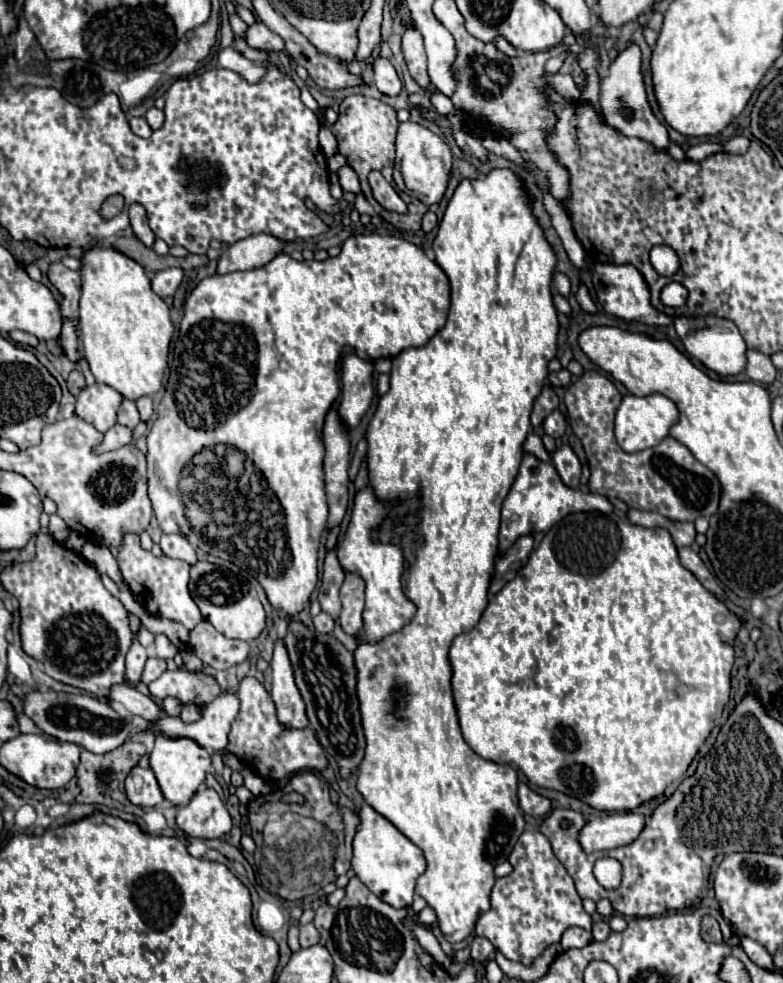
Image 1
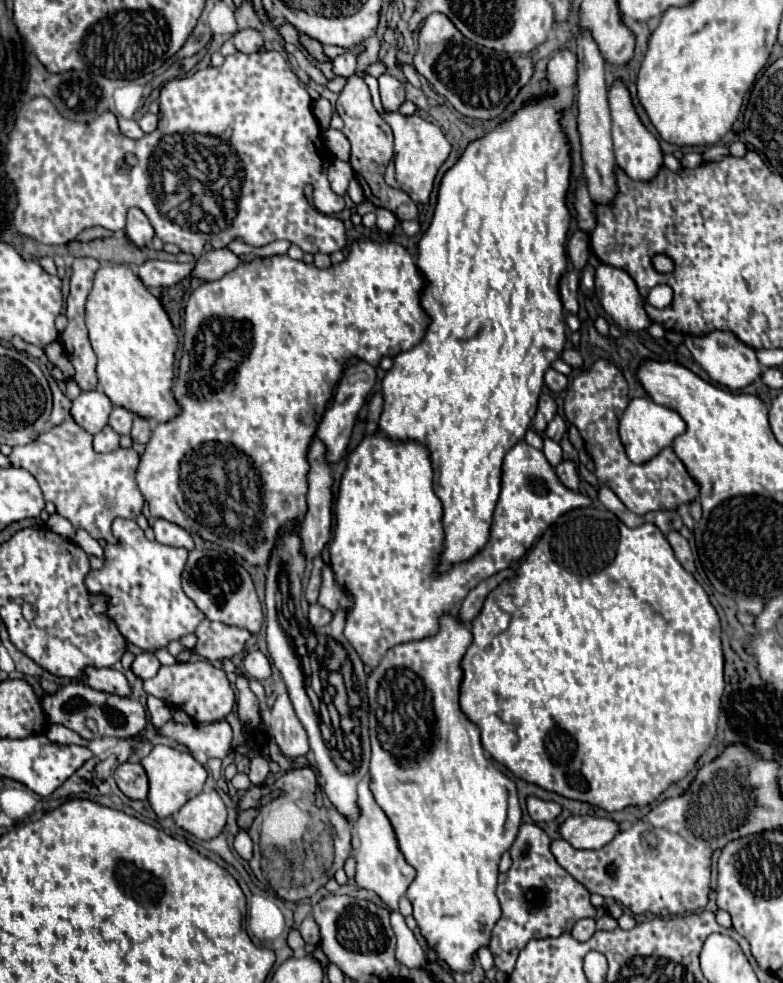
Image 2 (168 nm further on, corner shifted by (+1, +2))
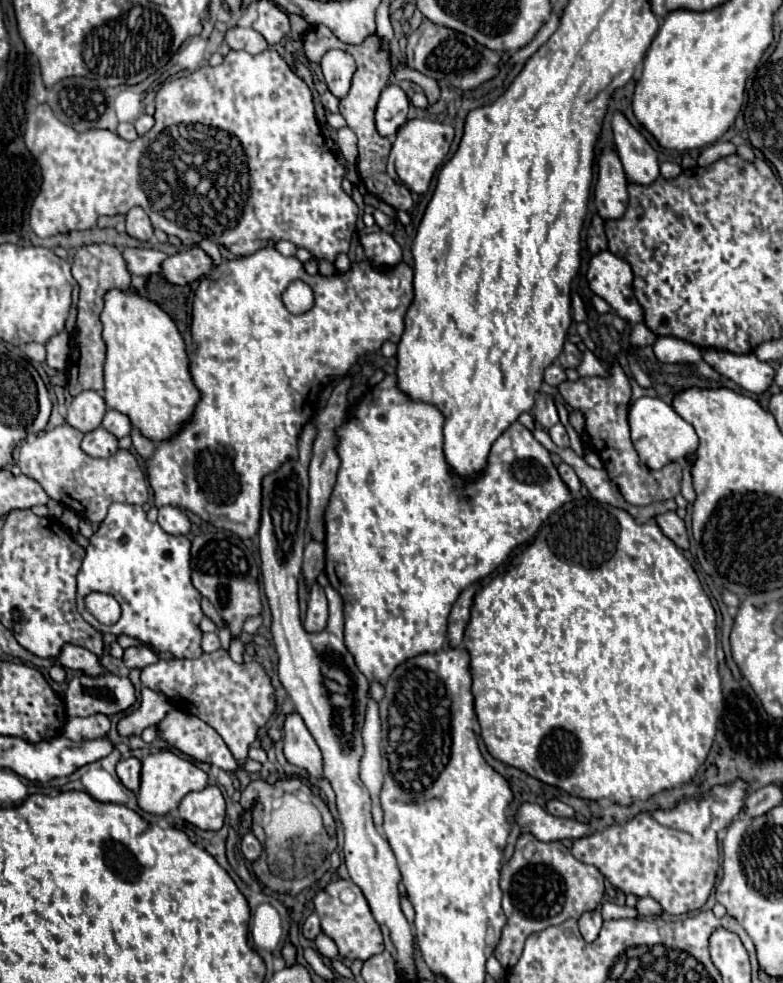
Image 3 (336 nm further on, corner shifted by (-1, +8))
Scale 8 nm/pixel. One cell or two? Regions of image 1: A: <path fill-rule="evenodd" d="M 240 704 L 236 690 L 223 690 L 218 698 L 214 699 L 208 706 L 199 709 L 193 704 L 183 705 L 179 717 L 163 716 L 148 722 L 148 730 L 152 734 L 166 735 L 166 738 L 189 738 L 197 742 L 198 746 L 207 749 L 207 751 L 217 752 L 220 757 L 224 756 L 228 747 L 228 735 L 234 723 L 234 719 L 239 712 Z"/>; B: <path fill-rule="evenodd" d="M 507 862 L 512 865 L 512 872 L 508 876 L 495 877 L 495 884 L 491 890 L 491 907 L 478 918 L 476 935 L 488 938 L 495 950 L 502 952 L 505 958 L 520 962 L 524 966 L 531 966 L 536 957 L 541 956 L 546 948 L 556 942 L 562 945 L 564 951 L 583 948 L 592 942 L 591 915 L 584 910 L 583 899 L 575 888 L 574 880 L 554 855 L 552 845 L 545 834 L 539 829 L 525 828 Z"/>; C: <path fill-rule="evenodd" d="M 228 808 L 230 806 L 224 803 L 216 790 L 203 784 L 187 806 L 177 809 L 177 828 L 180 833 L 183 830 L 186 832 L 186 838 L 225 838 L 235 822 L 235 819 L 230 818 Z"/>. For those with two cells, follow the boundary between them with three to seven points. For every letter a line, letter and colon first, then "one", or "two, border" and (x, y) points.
A: two, border (201, 709), (201, 715), (195, 721), (187, 722), (179, 718)
B: two, border (590, 930), (579, 926), (570, 926), (561, 934), (560, 942)
C: one

